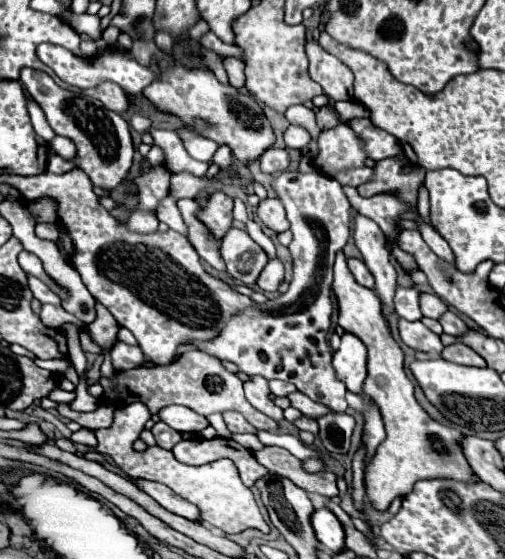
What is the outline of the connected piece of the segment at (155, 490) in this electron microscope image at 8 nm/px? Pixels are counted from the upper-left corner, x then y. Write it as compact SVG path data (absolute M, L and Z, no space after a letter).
M137 480L137 486L141 486L141 490L145 490L151 498L155 498L163 508L171 510L173 514L179 514L183 518L189 518L191 522L201 522L199 510L191 502L183 500L181 496L177 496L171 488L165 488L163 484L147 482L147 480Z

